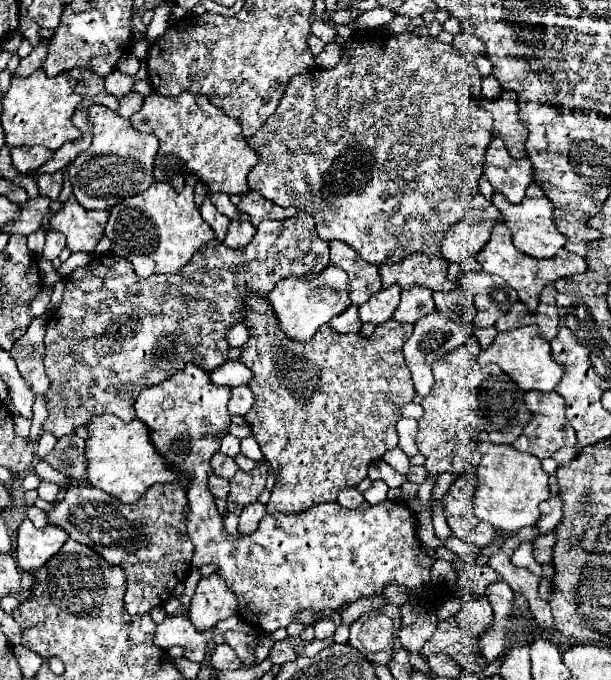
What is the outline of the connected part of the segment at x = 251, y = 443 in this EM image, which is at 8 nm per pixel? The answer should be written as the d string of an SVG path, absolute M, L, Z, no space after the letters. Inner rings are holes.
M249 436L249 438L243 438L243 440L241 440L241 454L243 454L243 456L247 456L247 458L251 458L251 460L255 460L255 462L261 462L261 460L263 460L261 448L259 448L259 444L255 442L255 438L253 438L253 436Z

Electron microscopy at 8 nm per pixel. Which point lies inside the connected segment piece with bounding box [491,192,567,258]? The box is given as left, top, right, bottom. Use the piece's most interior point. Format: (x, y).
(533, 231)

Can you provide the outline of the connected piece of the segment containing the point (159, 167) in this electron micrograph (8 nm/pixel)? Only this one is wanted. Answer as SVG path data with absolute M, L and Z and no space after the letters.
M153 92L145 98L139 112L131 116L131 124L139 132L149 132L159 138L159 152L153 162L155 182L169 182L175 186L175 166L185 166L189 174L195 174L211 192L245 194L247 174L259 162L247 140L241 134L239 122L223 114L223 110L209 104L209 98L201 94L183 92L177 98L165 98Z

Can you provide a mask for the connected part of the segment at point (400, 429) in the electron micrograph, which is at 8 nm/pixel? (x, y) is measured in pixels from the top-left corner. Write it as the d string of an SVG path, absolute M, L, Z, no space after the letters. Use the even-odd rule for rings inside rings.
M403 418L397 422L397 434L399 434L399 448L407 454L407 456L415 456L419 452L417 444L415 444L415 436L417 436L417 420L409 420Z

